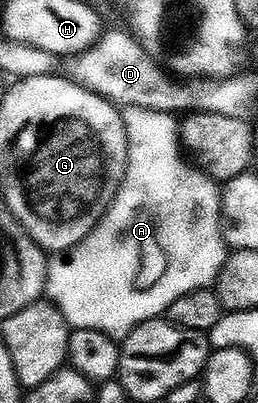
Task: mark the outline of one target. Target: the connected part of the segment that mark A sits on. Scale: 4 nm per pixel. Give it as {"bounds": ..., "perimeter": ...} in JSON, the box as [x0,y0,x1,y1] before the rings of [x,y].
{"bounds":[47,107,227,337],"perimeter":[[[143,107],[124,108],[123,118],[127,129],[127,145],[129,146],[129,160],[127,161],[127,173],[125,180],[121,182],[121,187],[117,191],[115,201],[107,209],[107,213],[99,221],[99,225],[87,238],[68,252],[67,257],[57,257],[52,260],[49,269],[49,286],[47,288],[48,302],[52,303],[61,311],[61,315],[69,324],[70,328],[82,331],[91,329],[92,331],[102,331],[104,335],[114,337],[124,337],[133,331],[141,323],[148,319],[156,319],[164,316],[169,310],[169,306],[179,297],[189,295],[193,291],[203,291],[212,288],[217,282],[218,275],[225,268],[227,258],[227,244],[223,234],[223,216],[221,213],[222,192],[218,184],[205,173],[198,169],[192,162],[181,156],[183,154],[182,136],[179,134],[179,123],[173,119],[172,114],[163,111],[152,111]]]}

